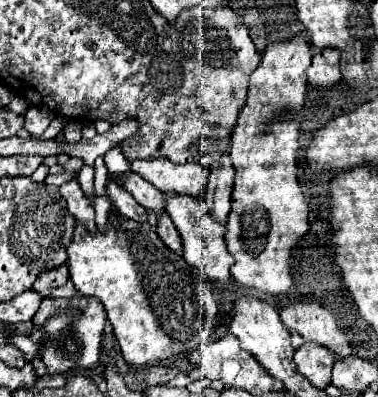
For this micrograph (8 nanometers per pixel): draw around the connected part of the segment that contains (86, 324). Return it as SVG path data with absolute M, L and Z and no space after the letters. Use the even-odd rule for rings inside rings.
M76 294L74 298L44 298L38 312L32 318L34 326L38 326L46 336L42 338L44 346L42 346L42 362L46 364L48 372L62 372L62 374L70 374L70 372L80 372L86 368L92 368L98 360L98 352L100 352L100 336L106 324L106 312L104 306L100 304L98 298L94 296L82 296ZM70 306L76 306L78 310L82 310L80 318L68 316L68 314L58 314L54 316L54 312L62 312Z

